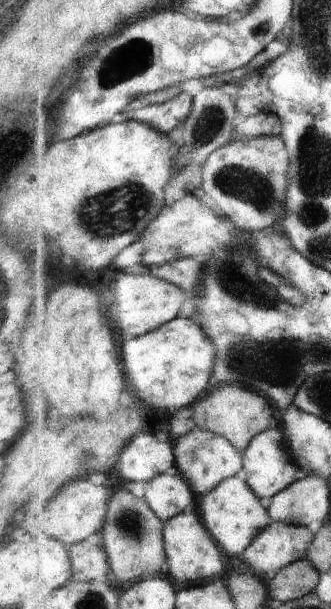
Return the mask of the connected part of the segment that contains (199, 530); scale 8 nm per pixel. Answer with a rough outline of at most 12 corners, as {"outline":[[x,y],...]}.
{"outline":[[198,511],[165,524],[170,575],[218,579],[226,565]]}

